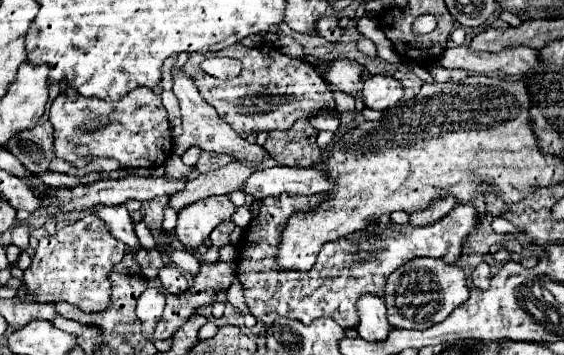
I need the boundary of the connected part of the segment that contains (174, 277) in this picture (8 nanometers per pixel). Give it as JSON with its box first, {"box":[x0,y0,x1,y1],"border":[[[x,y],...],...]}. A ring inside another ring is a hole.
{"box":[158,266,188,294],"border":[[[166,266],[158,272],[158,278],[162,282],[162,288],[170,294],[180,294],[180,292],[186,292],[188,290],[188,282],[184,278],[184,274],[174,268],[174,266]]]}

